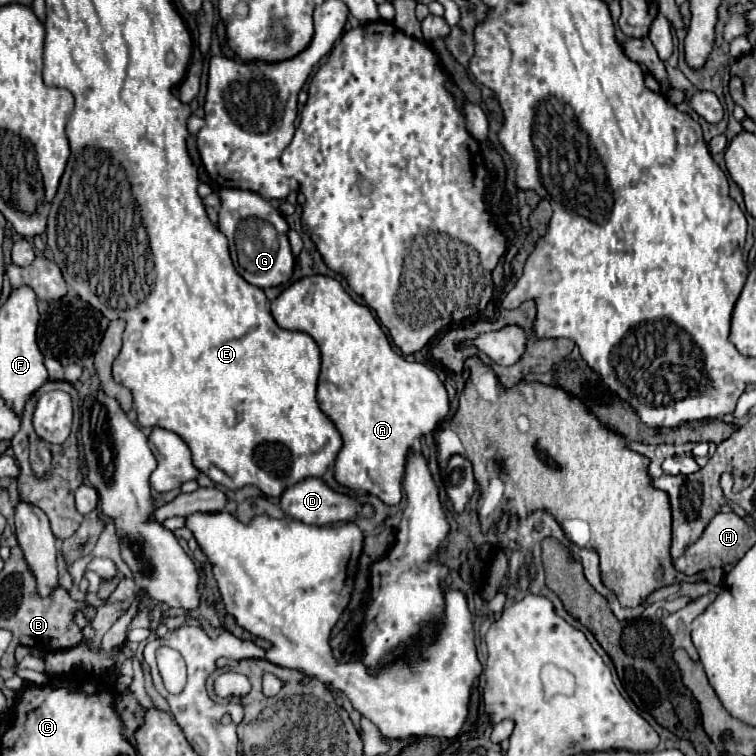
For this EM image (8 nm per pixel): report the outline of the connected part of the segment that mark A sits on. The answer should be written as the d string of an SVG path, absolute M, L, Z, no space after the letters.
M309 276L295 282L271 302L271 314L281 328L305 332L321 348L321 376L317 386L319 408L333 420L335 426L339 426L339 432L343 434L343 448L335 460L335 480L357 494L373 494L389 506L399 504L409 452L419 438L435 430L449 412L447 392L437 374L425 364L407 362L393 352L371 310L351 300L343 286L329 276Z

